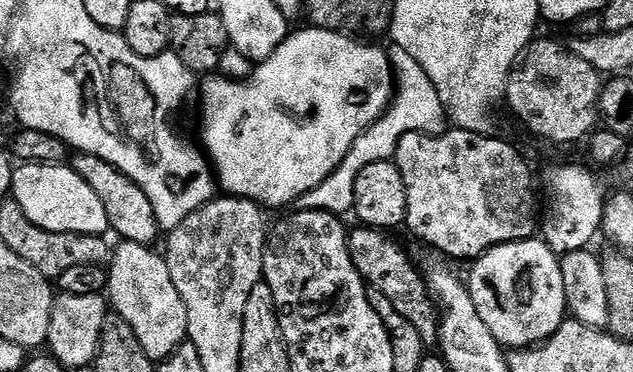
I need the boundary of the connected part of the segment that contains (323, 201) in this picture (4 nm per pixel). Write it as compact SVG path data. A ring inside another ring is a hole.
M391 44L388 49L390 68L394 70L394 100L389 109L375 125L370 125L359 135L356 143L348 151L346 158L312 191L308 191L296 202L298 209L315 209L346 215L354 208L354 192L356 191L356 175L364 171L372 163L391 160L400 143L400 139L409 133L427 133L433 137L439 136L448 129L448 118L444 103L440 103L440 95L436 95L436 87L432 87L432 79L428 79L428 71L404 51L404 47Z

